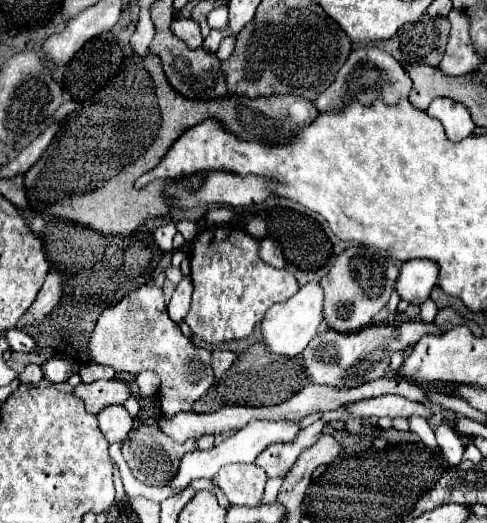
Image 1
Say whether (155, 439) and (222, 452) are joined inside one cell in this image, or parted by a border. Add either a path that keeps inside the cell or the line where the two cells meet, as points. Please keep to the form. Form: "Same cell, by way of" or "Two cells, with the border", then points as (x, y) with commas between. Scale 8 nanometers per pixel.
Two cells, with the border (168, 485), (178, 473), (181, 459), (187, 453), (198, 449)

